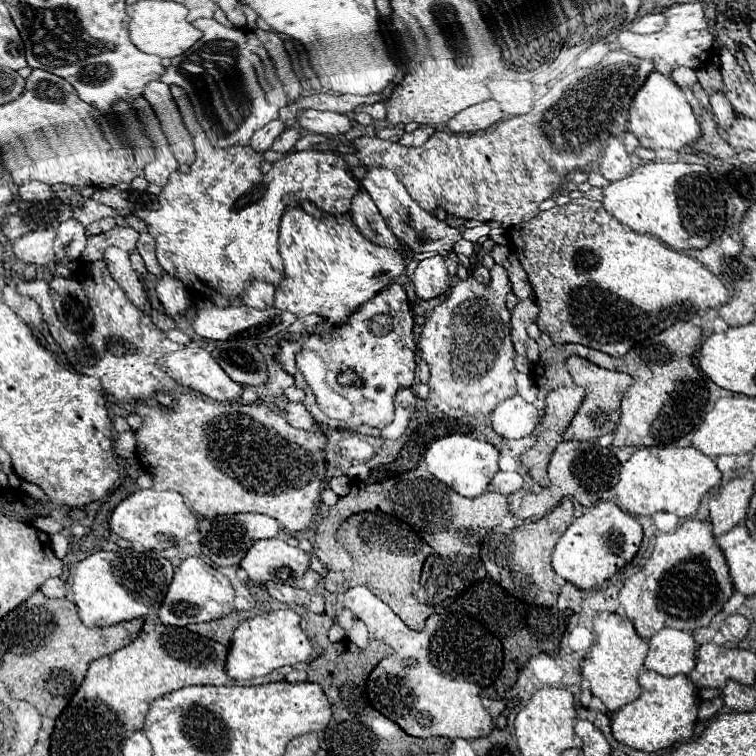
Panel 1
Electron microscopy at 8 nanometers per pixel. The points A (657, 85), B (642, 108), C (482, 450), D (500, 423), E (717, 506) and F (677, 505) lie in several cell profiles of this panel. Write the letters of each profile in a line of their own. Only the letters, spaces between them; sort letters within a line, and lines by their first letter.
A B
C
D
E
F

